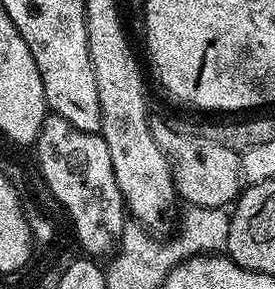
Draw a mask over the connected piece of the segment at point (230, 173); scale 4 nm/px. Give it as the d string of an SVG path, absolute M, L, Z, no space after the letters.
M154 117L150 123L154 143L157 143L158 149L167 155L172 164L177 194L183 200L185 198L188 205L219 209L235 202L244 187L241 156L237 150L215 143L209 137L174 131L167 120Z

